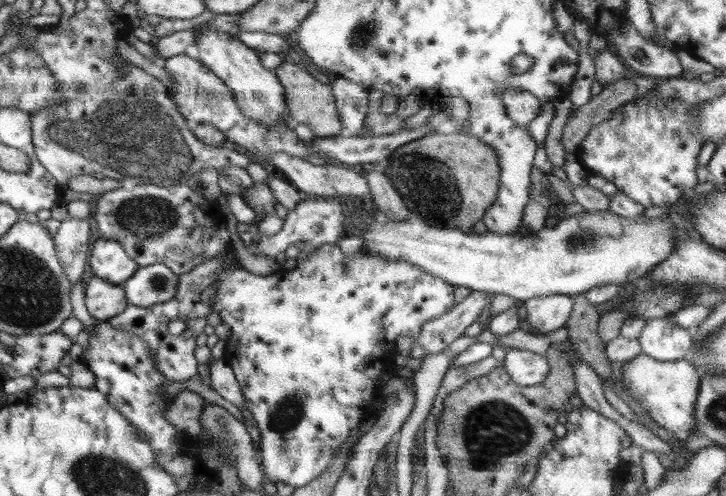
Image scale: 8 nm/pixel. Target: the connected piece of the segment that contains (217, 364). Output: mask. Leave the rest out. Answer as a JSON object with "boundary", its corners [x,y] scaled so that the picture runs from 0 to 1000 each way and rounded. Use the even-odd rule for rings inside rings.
{"boundary":[[[311,724],[289,726],[291,778],[309,802],[326,819],[331,827],[337,823],[337,802],[333,794],[331,776],[325,766],[320,740]]]}

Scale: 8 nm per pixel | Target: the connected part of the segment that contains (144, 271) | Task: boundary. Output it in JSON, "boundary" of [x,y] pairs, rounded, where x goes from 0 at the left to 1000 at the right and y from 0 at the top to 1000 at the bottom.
{"boundary":[[[226,530],[193,536],[191,542],[168,573],[176,613],[191,619],[208,619],[234,605],[245,587],[247,554],[240,552]]]}

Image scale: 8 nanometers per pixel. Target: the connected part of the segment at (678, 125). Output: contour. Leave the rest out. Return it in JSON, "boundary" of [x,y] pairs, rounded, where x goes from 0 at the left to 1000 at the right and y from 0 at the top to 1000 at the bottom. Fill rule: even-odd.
{"boundary":[[[926,194],[888,202],[884,214],[853,214],[842,232],[843,246],[811,262],[792,310],[811,351],[829,351],[888,419],[928,409],[963,369],[960,323],[970,290],[960,264],[960,214]]]}

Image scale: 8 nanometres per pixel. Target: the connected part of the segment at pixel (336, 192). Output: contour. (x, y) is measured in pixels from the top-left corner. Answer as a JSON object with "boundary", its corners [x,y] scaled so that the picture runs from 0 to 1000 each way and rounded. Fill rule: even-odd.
{"boundary":[[[380,308],[372,317],[373,329],[388,353],[394,353],[395,363],[413,387],[420,387],[424,395],[437,395],[439,401],[452,401],[455,395],[468,397],[471,393],[490,393],[508,403],[508,375],[506,363],[490,337],[471,339],[466,333],[433,333],[427,325],[399,317],[394,308]]]}

